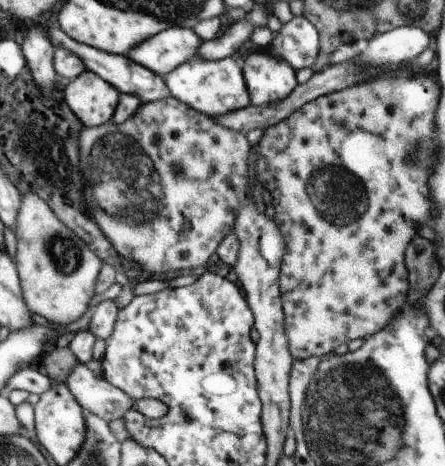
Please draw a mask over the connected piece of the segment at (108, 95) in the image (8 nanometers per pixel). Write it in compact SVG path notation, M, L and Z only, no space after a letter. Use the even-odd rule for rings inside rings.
M84 70L63 90L67 106L85 127L98 127L112 120L120 92L94 72Z

